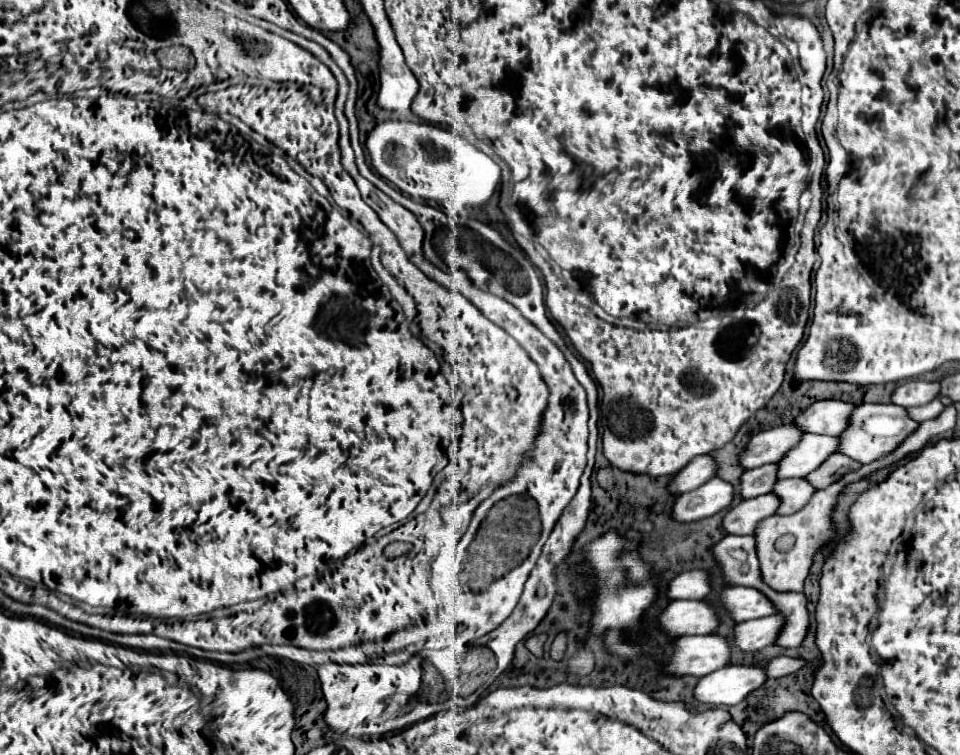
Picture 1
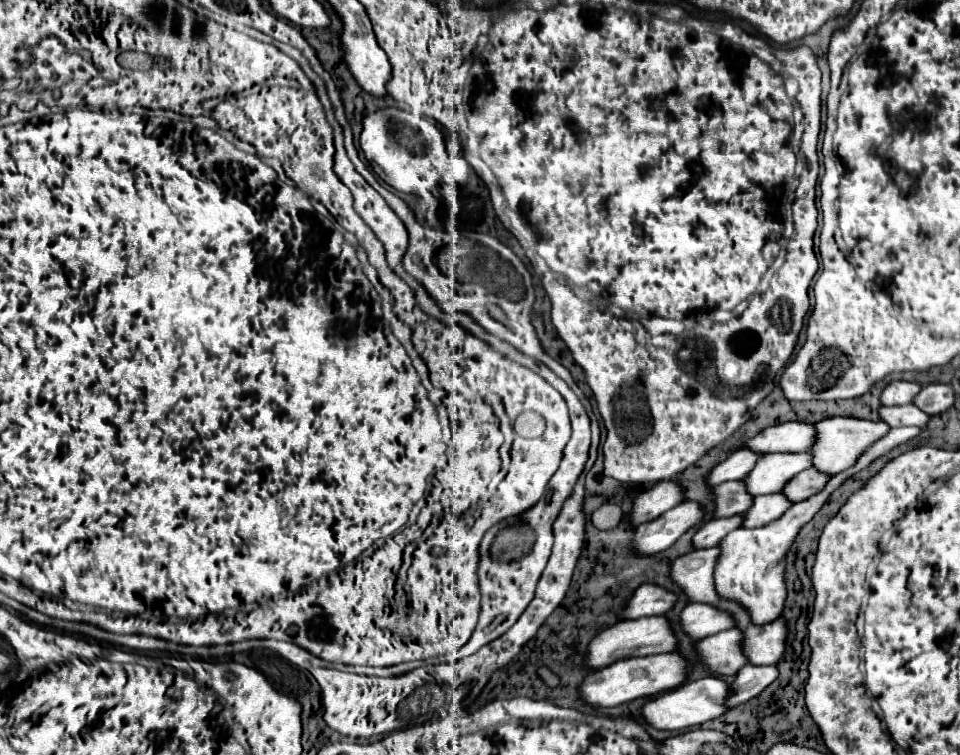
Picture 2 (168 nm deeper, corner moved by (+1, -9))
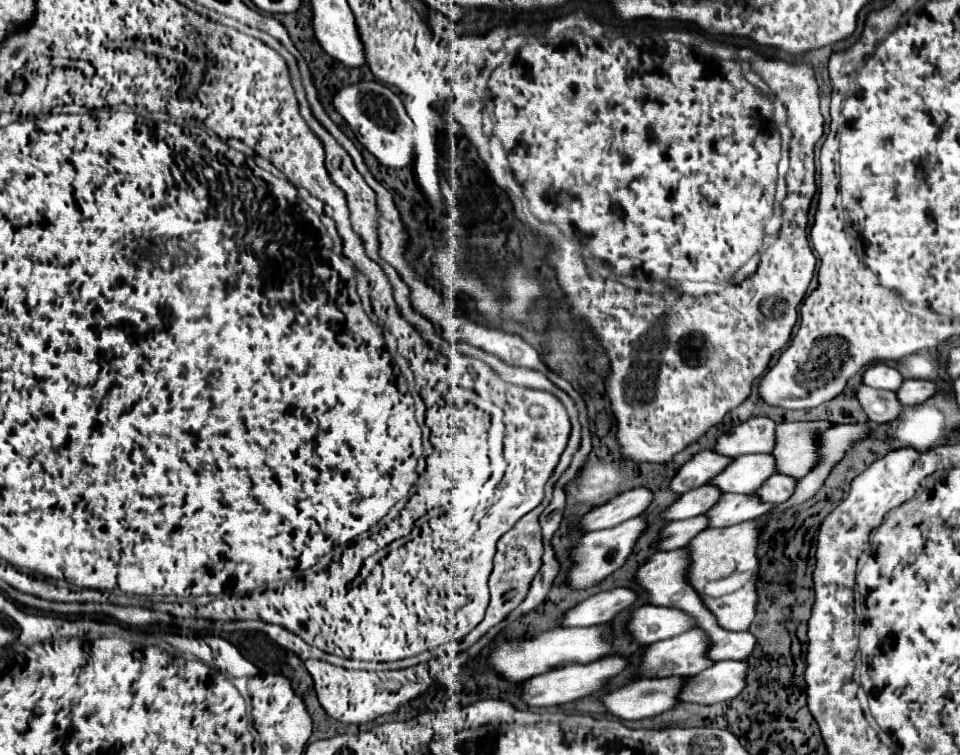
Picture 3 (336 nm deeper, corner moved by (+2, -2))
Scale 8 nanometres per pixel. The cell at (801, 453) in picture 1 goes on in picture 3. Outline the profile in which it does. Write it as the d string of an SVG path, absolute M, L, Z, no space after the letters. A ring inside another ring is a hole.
M771 453L743 455L721 471L719 477L713 477L711 483L723 489L723 493L755 493L775 471L775 457Z

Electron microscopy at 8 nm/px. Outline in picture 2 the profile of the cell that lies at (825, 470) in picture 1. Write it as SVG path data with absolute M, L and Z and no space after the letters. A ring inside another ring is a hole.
M808 468L804 472L800 472L798 476L794 476L792 480L788 480L788 484L782 488L782 494L790 500L790 502L802 502L808 496L820 492L824 488L824 484L828 482L830 476L824 476L822 472L816 472L814 468Z

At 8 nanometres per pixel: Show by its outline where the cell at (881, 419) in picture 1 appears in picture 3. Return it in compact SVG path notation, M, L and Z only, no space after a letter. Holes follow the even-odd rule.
M795 421L777 425L777 445L773 455L777 459L777 471L795 479L807 475L819 459L817 433L831 427L829 421Z

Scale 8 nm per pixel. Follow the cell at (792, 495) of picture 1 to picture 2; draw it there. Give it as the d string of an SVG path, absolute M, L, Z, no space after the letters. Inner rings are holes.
M768 494L768 496L756 496L752 498L752 506L746 510L742 526L744 528L758 528L768 524L770 520L776 520L776 516L782 516L790 508L790 500L782 494Z

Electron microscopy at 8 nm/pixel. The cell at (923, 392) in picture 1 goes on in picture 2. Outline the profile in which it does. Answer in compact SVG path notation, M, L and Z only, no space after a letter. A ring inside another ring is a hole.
M892 380L880 394L880 402L884 406L900 406L900 404L910 404L920 392L920 386L916 382L906 382L906 380Z

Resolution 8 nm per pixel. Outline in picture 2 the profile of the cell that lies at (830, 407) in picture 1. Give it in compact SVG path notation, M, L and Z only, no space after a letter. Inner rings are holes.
M786 422L778 426L764 428L756 436L744 442L744 448L754 454L768 452L806 452L808 444L812 444L812 424L802 422Z

